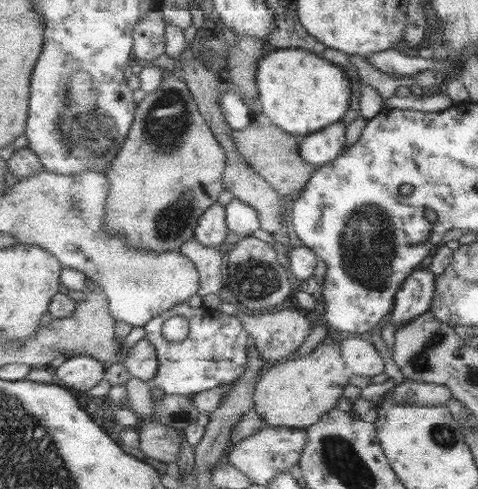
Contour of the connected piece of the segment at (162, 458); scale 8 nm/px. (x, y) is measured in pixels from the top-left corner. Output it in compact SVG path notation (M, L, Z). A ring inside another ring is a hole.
M151 421L140 430L140 450L147 457L161 463L177 461L180 458L182 444L184 444L183 429L176 429L166 424Z

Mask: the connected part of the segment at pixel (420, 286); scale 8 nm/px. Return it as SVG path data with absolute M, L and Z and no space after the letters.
M425 263L407 277L402 289L396 294L396 306L391 314L395 329L429 311L435 291L436 276Z

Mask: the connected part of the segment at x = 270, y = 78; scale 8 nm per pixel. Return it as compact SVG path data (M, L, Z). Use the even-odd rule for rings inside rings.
M304 48L267 52L258 61L255 84L263 115L287 134L300 139L340 122L351 102L351 80L347 70Z

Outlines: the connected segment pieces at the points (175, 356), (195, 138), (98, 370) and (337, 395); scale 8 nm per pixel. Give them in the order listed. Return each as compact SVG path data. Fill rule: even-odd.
M188 302L179 304L152 318L145 326L149 339L160 361L159 370L152 383L165 395L190 396L213 390L221 385L232 386L245 372L248 364L248 348L253 346L253 338L243 328L239 318L231 314L216 312L204 315L204 307L195 310ZM184 316L191 322L190 333L185 340L169 342L163 336L163 325L168 318Z
M178 72L166 74L163 79L163 85L156 92L147 94L138 104L136 118L133 121L133 130L130 130L120 154L112 162L112 169L106 173L110 180L111 190L106 204L106 227L109 226L111 230L123 232L127 236L125 244L128 247L141 249L142 251L157 251L158 253L164 253L168 250L179 251L181 245L196 237L195 232L204 212L216 204L217 200L219 200L219 192L226 190L224 187L224 176L227 170L227 161L225 148L221 146L216 136L213 135L212 128L206 123L204 116L200 114L198 105L195 103L189 87L182 81L180 74Z
M89 355L69 357L55 369L63 386L85 393L106 378L107 366Z
M326 339L308 355L277 362L260 377L254 392L254 408L269 425L305 430L308 426L317 424L325 413L335 409L351 376L352 373L349 372L344 361L342 344Z

